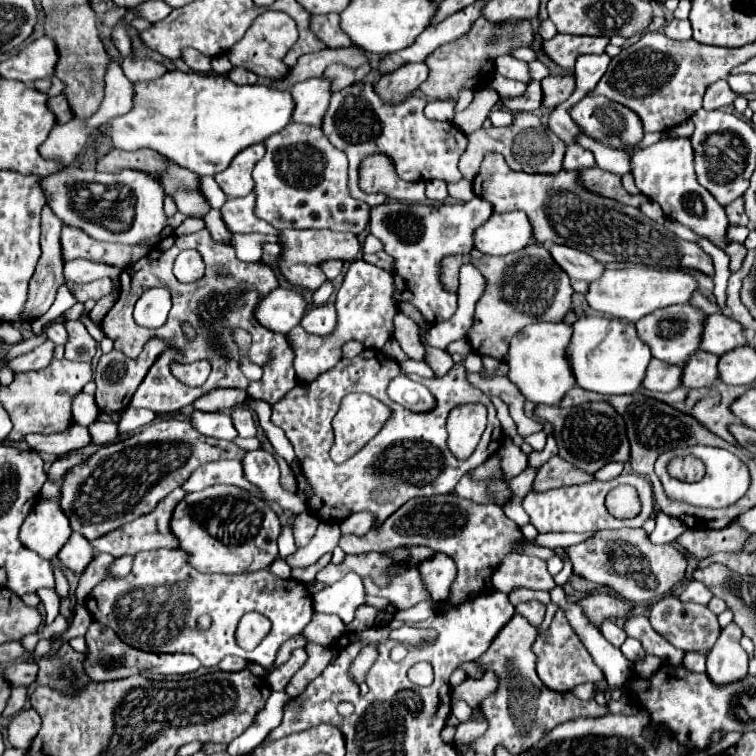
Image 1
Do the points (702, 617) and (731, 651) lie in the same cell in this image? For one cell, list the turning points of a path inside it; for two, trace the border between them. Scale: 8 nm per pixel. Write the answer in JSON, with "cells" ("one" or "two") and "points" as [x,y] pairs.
{"cells":"two","points":[[707,654],[707,652],[710,651],[712,647],[714,647],[716,641],[718,641],[722,629]]}

